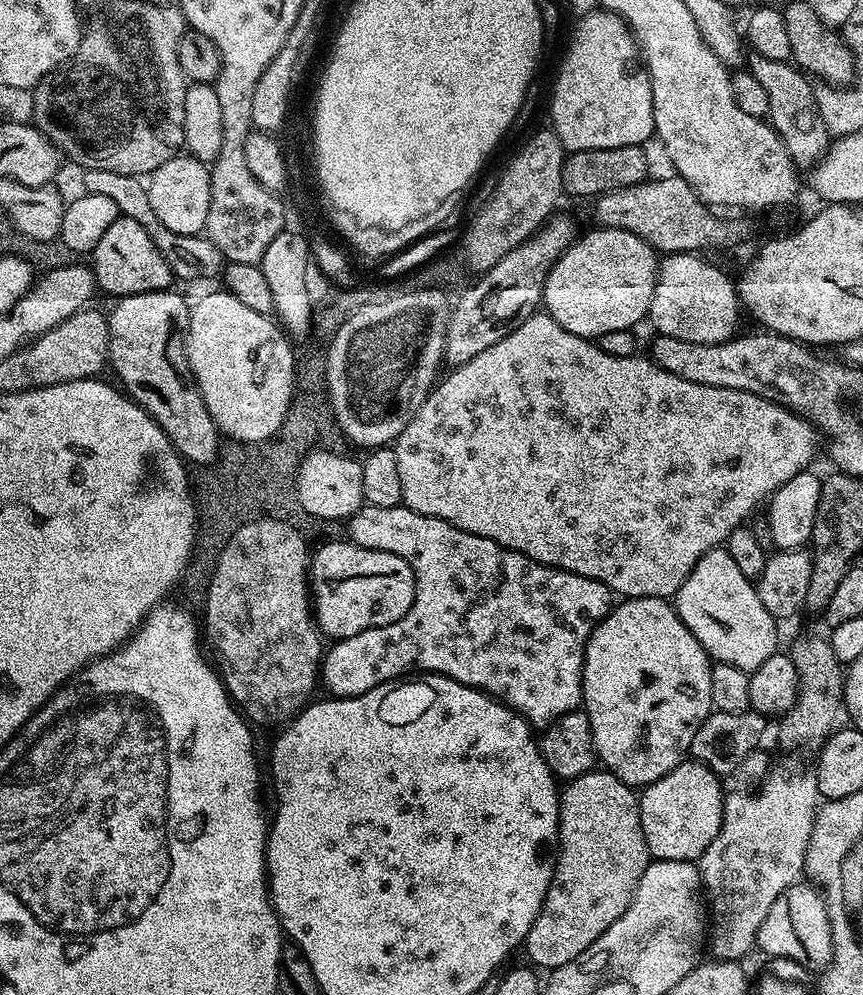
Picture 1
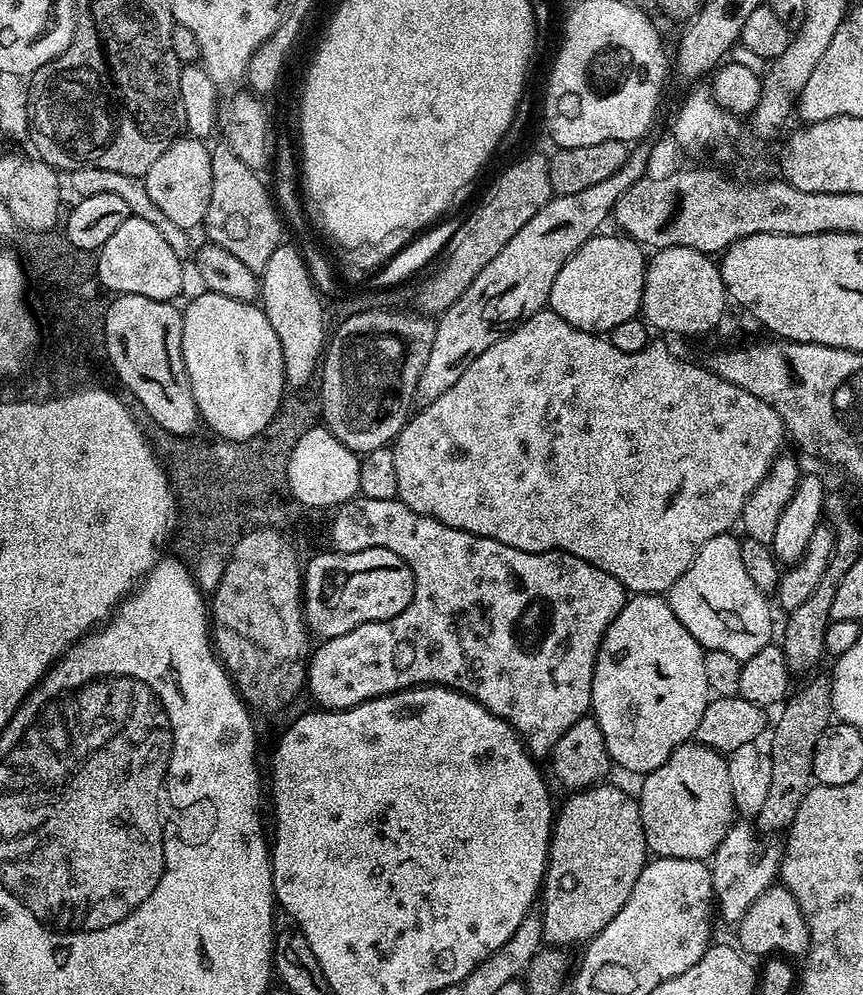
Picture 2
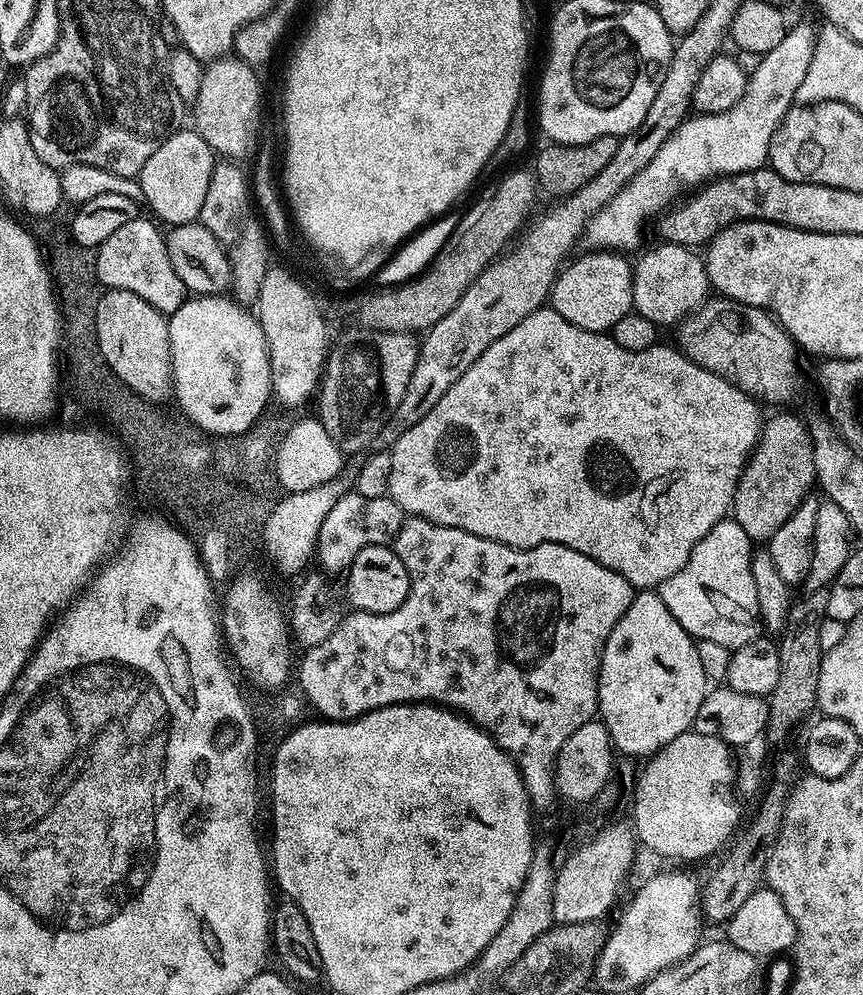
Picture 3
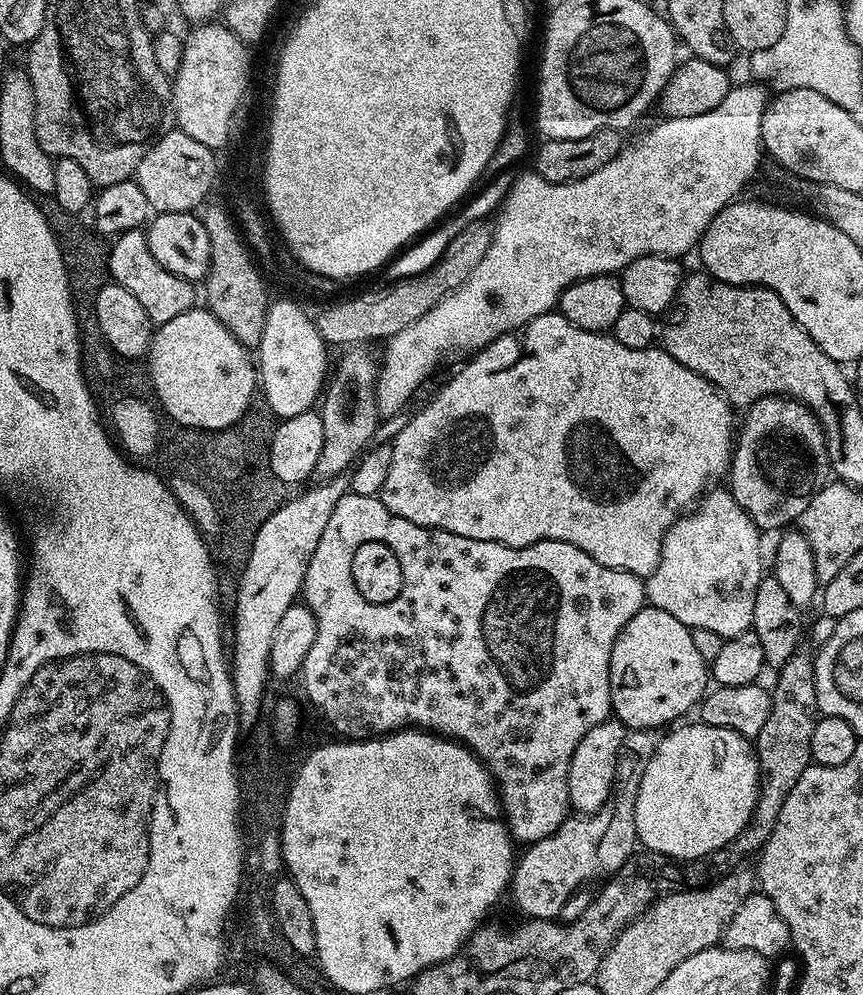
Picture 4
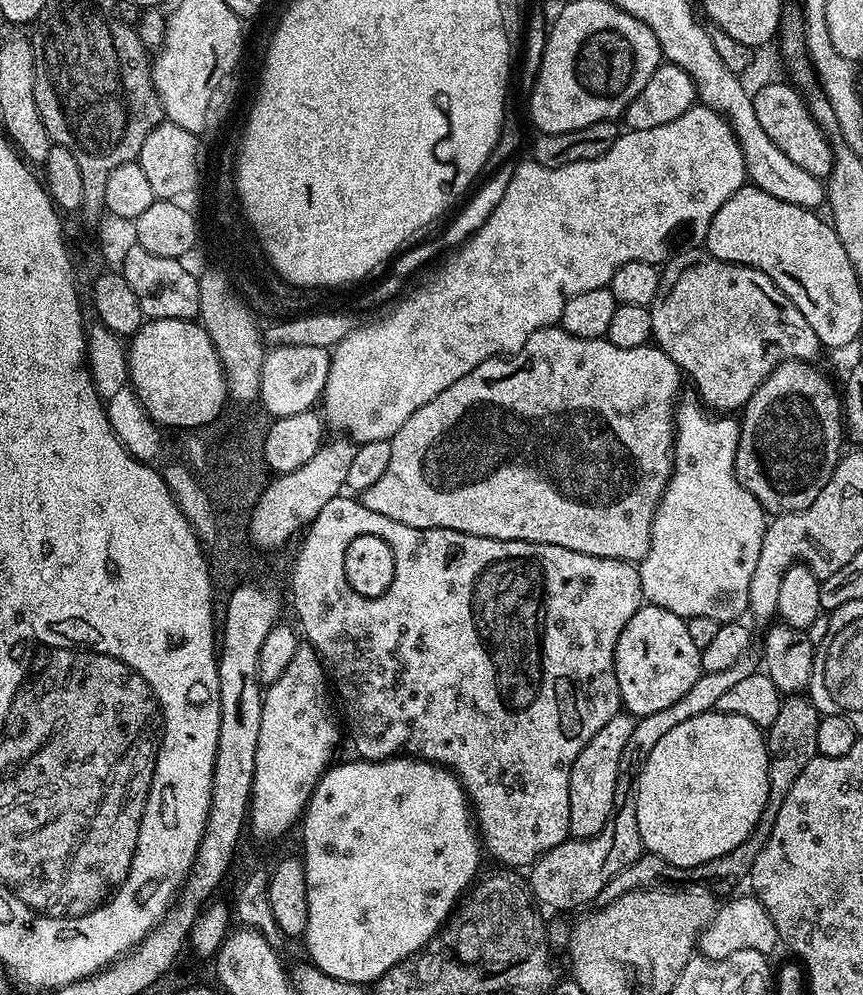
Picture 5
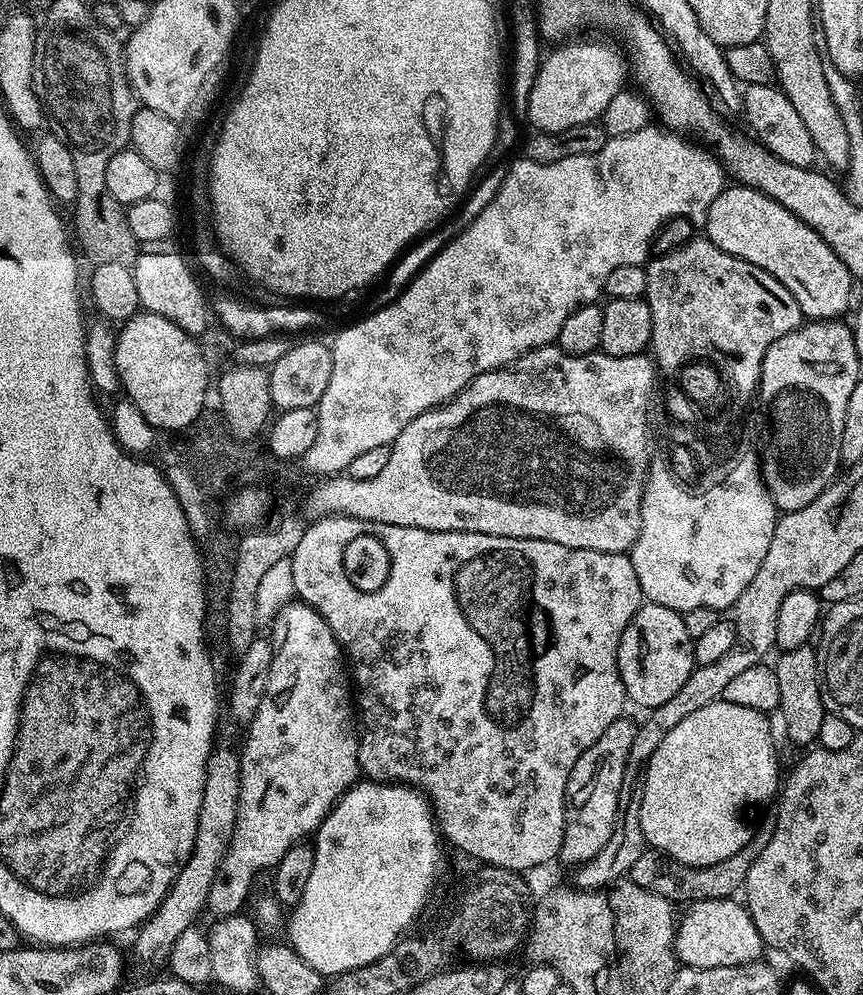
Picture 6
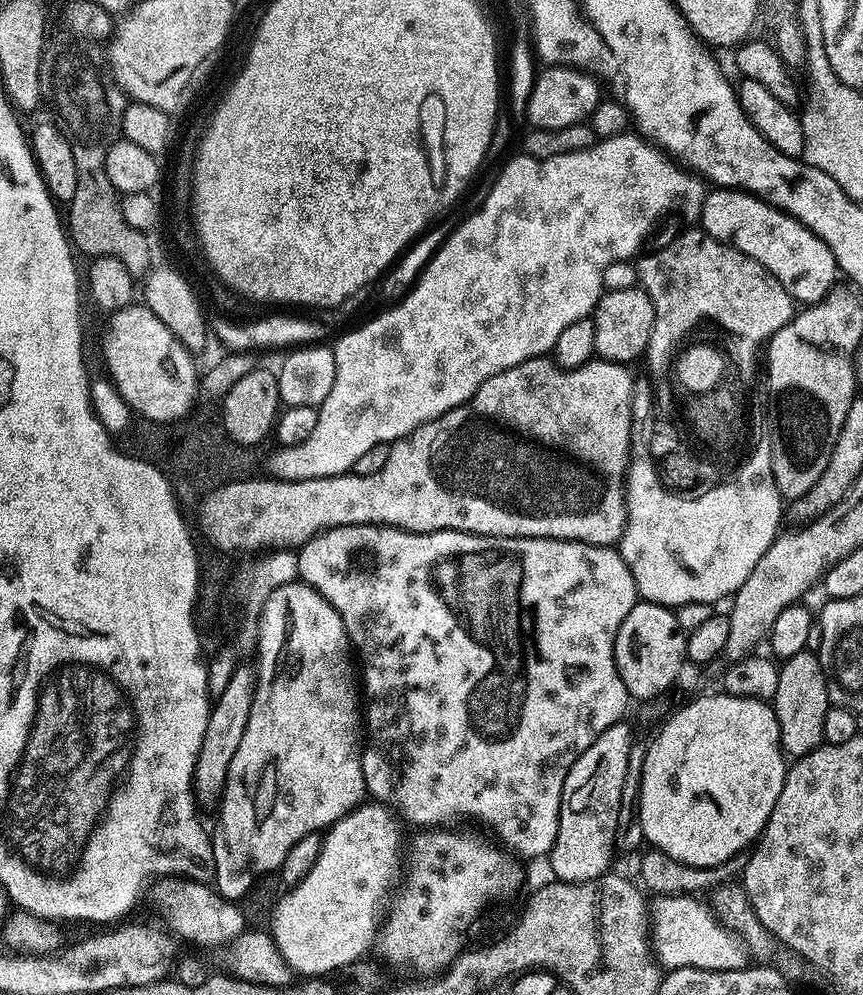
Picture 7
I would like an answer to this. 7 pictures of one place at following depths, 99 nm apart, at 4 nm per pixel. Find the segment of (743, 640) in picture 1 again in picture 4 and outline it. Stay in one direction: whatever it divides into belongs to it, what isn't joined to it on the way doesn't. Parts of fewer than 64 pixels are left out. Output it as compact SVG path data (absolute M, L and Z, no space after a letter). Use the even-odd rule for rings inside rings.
M709 491L691 511L672 523L662 542L658 566L654 574L646 577L646 600L651 607L666 610L666 614L674 614L674 618L678 618L678 622L688 628L714 630L714 634L727 638L751 629L754 594L765 568L760 561L761 529L756 527L746 510L734 502L731 491L723 491Z

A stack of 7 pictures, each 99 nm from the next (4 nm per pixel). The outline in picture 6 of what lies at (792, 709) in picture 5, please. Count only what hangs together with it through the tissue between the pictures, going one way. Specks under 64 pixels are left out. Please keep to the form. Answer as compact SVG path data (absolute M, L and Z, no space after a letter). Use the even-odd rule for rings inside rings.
M768 814L768 817L761 822L753 831L750 842L742 846L742 850L737 850L735 854L730 854L722 862L714 862L710 866L690 866L689 864L679 864L673 856L668 856L665 852L646 850L638 862L628 872L627 879L631 883L642 886L662 898L681 904L693 900L720 900L729 899L739 893L746 882L746 874L750 874L750 866L754 866L754 861L758 859L758 854L762 854L762 849L770 843L770 838L774 835L776 825L775 815Z

